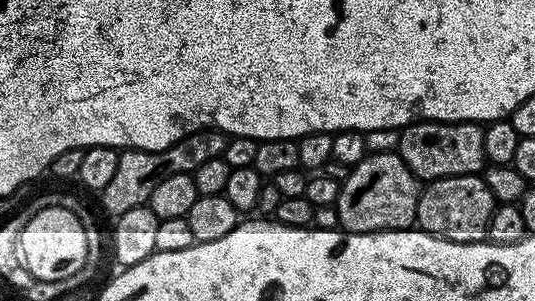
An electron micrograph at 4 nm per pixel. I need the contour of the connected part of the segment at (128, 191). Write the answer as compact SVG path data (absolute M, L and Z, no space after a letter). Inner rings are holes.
M218 130L195 132L177 141L173 146L150 152L144 148L129 148L120 151L117 158L117 170L101 193L103 208L111 218L125 214L134 208L144 207L150 201L153 189L173 174L193 174L197 166L222 157L229 137Z

